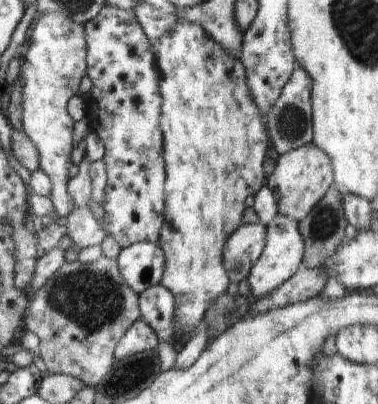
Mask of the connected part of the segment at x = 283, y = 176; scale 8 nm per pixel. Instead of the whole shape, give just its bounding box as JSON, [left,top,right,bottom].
[266,142,333,220]

